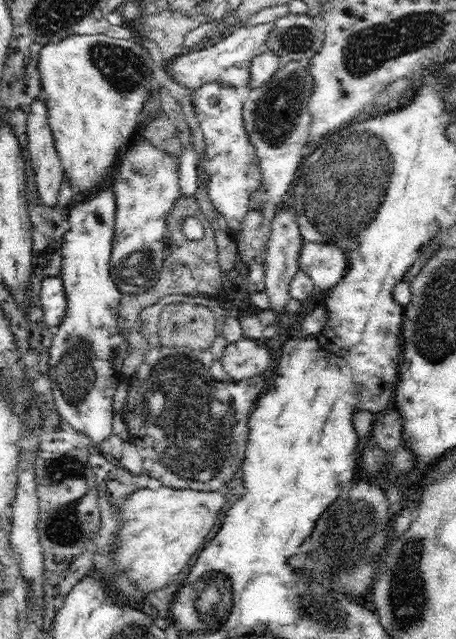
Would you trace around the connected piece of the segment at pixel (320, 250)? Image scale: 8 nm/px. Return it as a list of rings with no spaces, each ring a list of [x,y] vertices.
[[[304,242],[298,261],[299,269],[303,270],[314,282],[312,294],[321,300],[327,290],[337,286],[345,276],[348,264],[347,256],[340,246],[333,243]]]

